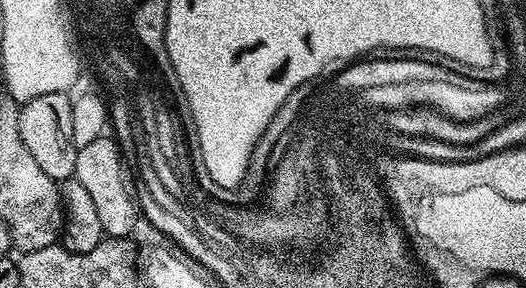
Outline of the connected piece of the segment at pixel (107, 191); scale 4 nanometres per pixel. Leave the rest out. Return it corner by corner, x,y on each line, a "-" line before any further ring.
108,135
94,139
94,143
76,150
75,178
86,187
87,193
91,196
101,223
101,231
108,239
131,238
133,236
131,233
136,229
136,217
138,221
134,185
128,182
124,164
126,161
121,154
120,146

